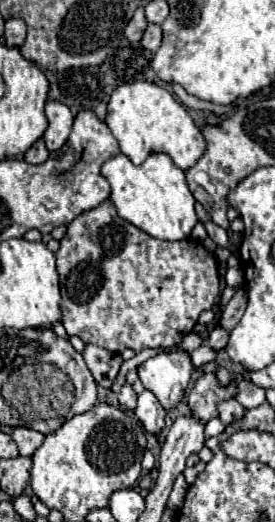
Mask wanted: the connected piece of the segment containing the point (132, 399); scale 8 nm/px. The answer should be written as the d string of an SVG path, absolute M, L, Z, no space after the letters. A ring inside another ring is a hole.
M126 382L124 386L122 386L122 390L120 390L120 394L118 394L118 400L120 400L120 406L122 406L122 410L126 410L126 412L132 412L134 408L136 408L136 392L134 392L134 388Z

